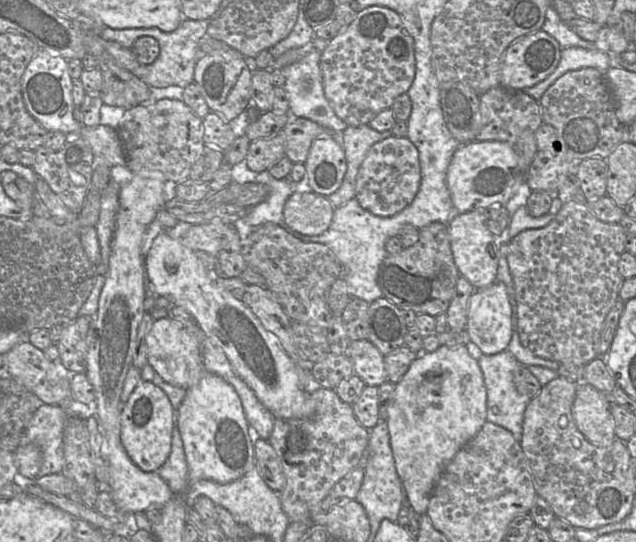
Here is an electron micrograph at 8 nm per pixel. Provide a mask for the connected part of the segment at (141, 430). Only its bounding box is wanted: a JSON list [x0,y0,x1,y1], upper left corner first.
[120,380,175,472]

